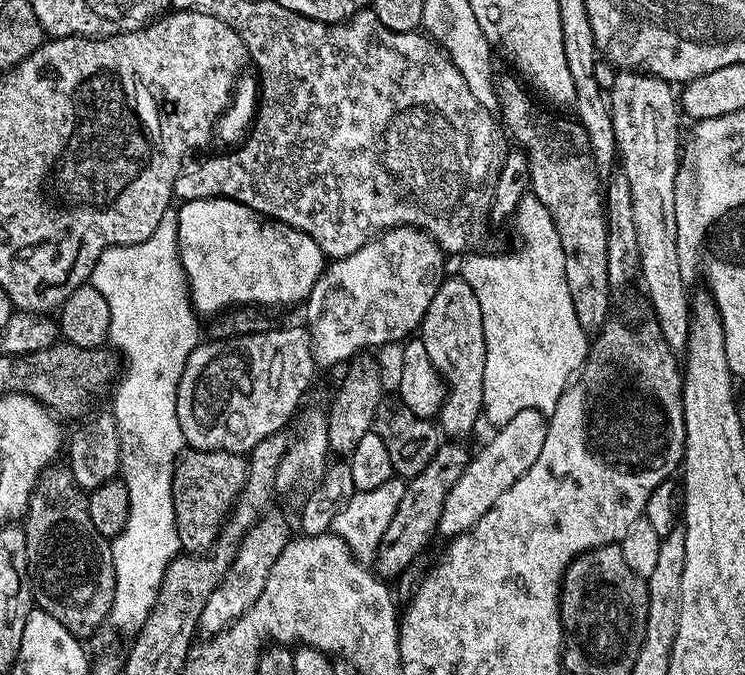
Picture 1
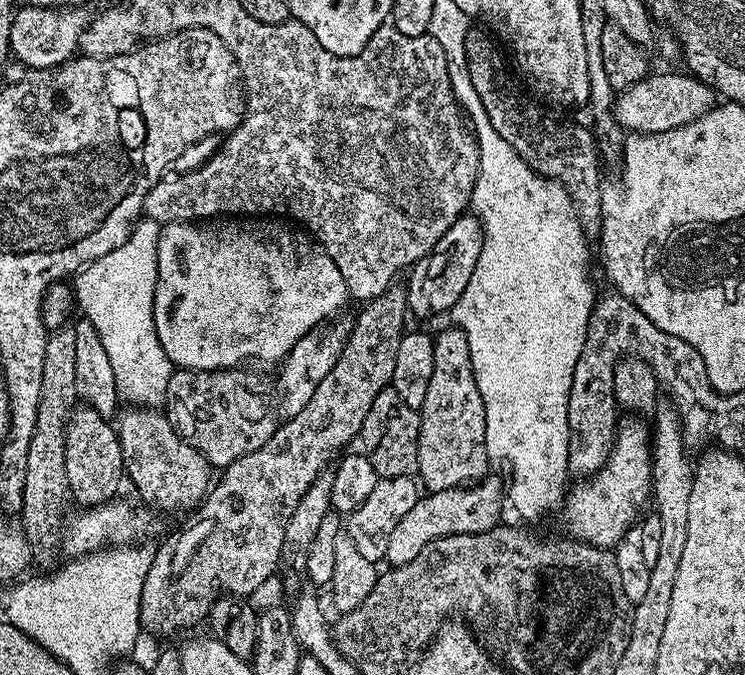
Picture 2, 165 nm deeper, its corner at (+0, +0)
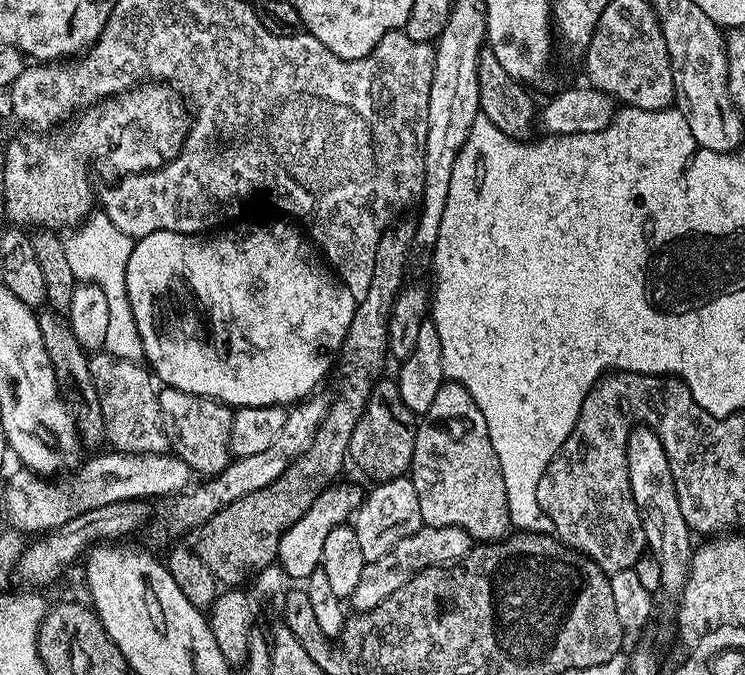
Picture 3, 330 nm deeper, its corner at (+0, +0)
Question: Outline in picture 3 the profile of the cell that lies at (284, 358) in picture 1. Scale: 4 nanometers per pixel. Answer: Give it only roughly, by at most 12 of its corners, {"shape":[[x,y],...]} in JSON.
{"shape":[[159,389],[171,451],[193,473],[233,459],[233,409],[208,396]]}

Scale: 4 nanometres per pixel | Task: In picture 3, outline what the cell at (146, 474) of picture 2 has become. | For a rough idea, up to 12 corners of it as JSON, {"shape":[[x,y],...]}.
{"shape":[[89,355],[107,443],[167,453],[143,363]]}

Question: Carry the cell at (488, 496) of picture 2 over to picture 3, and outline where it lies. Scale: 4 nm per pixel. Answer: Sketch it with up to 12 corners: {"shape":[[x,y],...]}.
{"shape":[[421,526],[369,560],[350,598],[369,612],[427,568],[457,564],[466,530]]}

